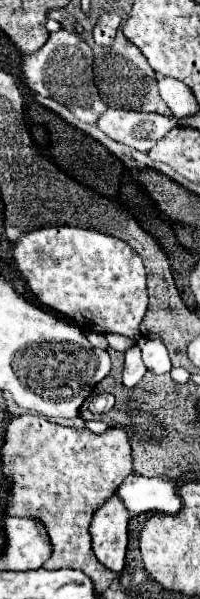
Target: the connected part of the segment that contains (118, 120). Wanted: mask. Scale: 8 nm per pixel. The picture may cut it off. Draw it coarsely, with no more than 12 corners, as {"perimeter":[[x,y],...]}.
{"perimeter":[[109,108],[97,126],[115,142],[147,152],[177,124],[139,124]]}

